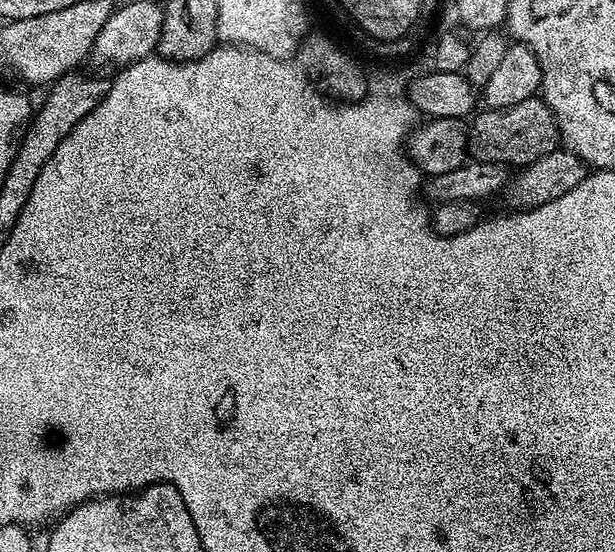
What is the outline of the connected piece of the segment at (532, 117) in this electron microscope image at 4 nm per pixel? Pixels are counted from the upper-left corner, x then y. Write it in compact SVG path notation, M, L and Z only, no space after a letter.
M540 96L523 99L523 103L515 103L515 107L510 109L489 109L484 112L478 112L472 118L473 125L471 121L468 126L472 160L524 167L559 148L559 134L553 113Z

